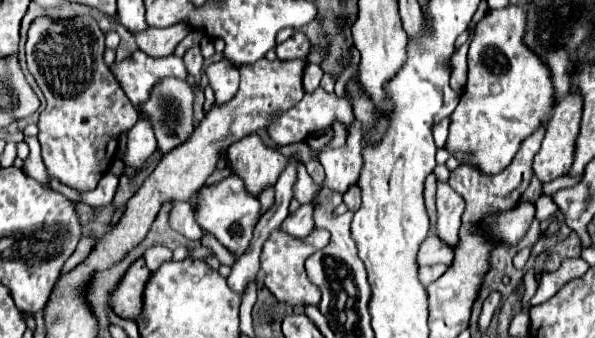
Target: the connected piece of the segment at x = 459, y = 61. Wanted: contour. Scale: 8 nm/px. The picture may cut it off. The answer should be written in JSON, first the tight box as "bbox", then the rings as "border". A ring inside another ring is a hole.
{"bbox":[450,42,469,93],"border":[[[465,42],[451,57],[452,72],[450,77],[450,86],[457,92],[462,93],[467,81],[467,53],[469,49],[469,42]]]}

